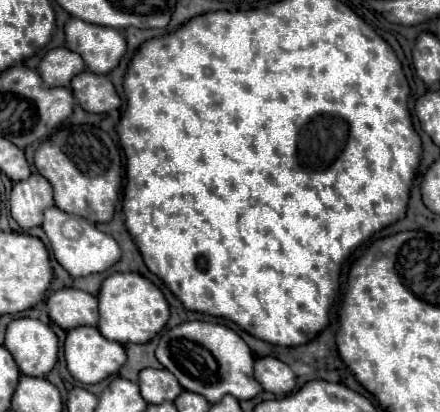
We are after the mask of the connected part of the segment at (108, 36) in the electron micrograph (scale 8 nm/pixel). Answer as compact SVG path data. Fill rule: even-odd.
M69 19L65 23L67 49L79 53L89 71L107 75L115 69L125 55L127 43L121 31L111 27L99 27L81 19Z

